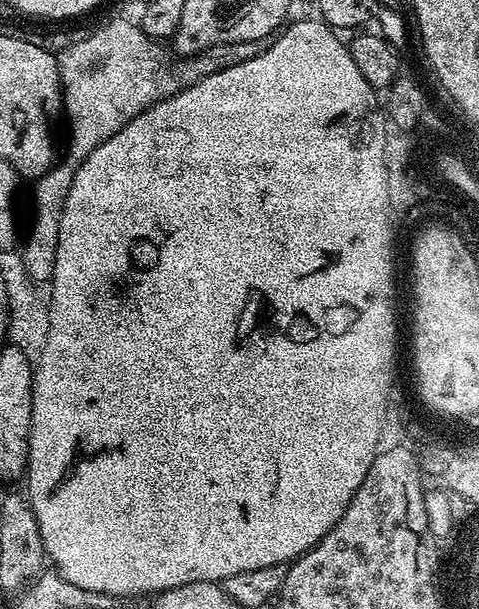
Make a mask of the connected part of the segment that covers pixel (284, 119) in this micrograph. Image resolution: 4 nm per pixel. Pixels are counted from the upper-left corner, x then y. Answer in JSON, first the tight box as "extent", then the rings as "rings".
{"extent":[25,18,401,591],"rings":[[[315,18],[315,19],[303,19],[303,20],[301,20],[301,21],[300,21],[300,23],[295,23],[295,24],[293,24],[293,25],[292,25],[292,27],[290,27],[290,25],[287,25],[287,26],[284,26],[284,27],[283,27],[283,28],[282,28],[282,31],[281,31],[281,33],[279,33],[279,34],[276,34],[276,35],[275,35],[275,36],[274,36],[274,38],[272,38],[272,39],[271,39],[271,40],[270,40],[270,42],[268,42],[268,45],[267,45],[267,50],[265,50],[265,51],[263,51],[263,52],[262,52],[262,53],[261,53],[261,54],[260,54],[260,55],[258,55],[258,56],[257,56],[257,57],[253,57],[253,58],[252,58],[252,59],[250,59],[250,60],[249,60],[249,61],[241,61],[241,65],[233,65],[233,69],[221,69],[221,73],[213,73],[213,77],[204,77],[204,79],[202,79],[202,80],[201,80],[201,81],[197,81],[197,82],[196,82],[196,83],[195,83],[195,84],[193,84],[193,85],[192,85],[192,87],[186,87],[186,89],[184,89],[184,91],[179,91],[179,92],[178,92],[178,93],[176,93],[176,94],[175,94],[175,95],[169,95],[169,96],[167,96],[167,98],[166,98],[166,99],[160,99],[160,100],[159,100],[159,102],[157,102],[157,103],[152,103],[152,104],[151,104],[151,106],[150,106],[150,107],[148,107],[148,108],[147,108],[147,110],[146,110],[146,111],[142,111],[142,112],[141,112],[141,114],[139,114],[139,115],[138,115],[138,116],[137,116],[137,117],[133,117],[133,118],[132,118],[132,119],[131,119],[131,120],[130,120],[130,121],[129,121],[129,122],[128,122],[128,123],[126,123],[126,124],[125,124],[125,125],[124,125],[124,126],[123,126],[123,128],[121,128],[121,129],[120,129],[120,131],[118,131],[118,132],[117,132],[117,133],[113,133],[113,137],[109,137],[109,141],[105,141],[105,142],[104,142],[104,143],[102,143],[102,144],[101,144],[101,145],[97,145],[97,149],[93,149],[93,153],[89,153],[89,157],[85,157],[85,161],[84,161],[84,162],[83,162],[83,164],[81,164],[81,166],[80,166],[80,167],[78,167],[78,169],[76,169],[76,171],[75,171],[75,176],[74,176],[74,177],[73,177],[73,181],[72,181],[72,182],[71,182],[71,188],[70,188],[70,189],[69,189],[69,197],[68,197],[68,198],[67,198],[67,200],[66,200],[66,201],[65,201],[65,205],[64,205],[64,206],[63,206],[63,216],[62,216],[62,217],[61,217],[61,221],[60,221],[60,222],[59,222],[59,240],[58,240],[58,241],[57,241],[57,253],[56,253],[56,254],[55,254],[55,268],[54,268],[54,269],[53,269],[53,273],[52,273],[52,274],[51,274],[51,278],[50,278],[50,280],[49,280],[49,286],[51,286],[51,303],[50,303],[50,299],[49,299],[49,306],[48,306],[48,307],[47,307],[47,316],[48,316],[48,317],[49,317],[49,337],[48,337],[48,338],[47,338],[47,340],[46,340],[46,341],[45,341],[45,349],[44,349],[44,350],[43,350],[43,352],[42,352],[42,353],[41,353],[41,357],[40,357],[40,358],[39,358],[39,362],[38,362],[38,364],[37,364],[37,365],[38,365],[38,366],[36,366],[36,367],[35,367],[35,394],[34,394],[34,395],[33,395],[33,413],[32,413],[32,414],[31,414],[31,436],[30,436],[30,437],[29,437],[29,453],[28,453],[28,454],[27,454],[27,473],[26,473],[26,476],[25,476],[25,484],[26,484],[26,483],[27,483],[27,491],[26,491],[26,490],[25,490],[25,495],[26,495],[26,498],[27,498],[27,499],[28,499],[28,500],[29,500],[29,502],[30,502],[30,505],[31,505],[31,509],[32,509],[32,512],[33,512],[33,513],[34,513],[34,515],[35,515],[35,517],[36,517],[36,521],[37,521],[37,525],[38,525],[38,526],[39,526],[39,527],[40,527],[40,535],[41,535],[41,541],[42,541],[42,542],[43,542],[43,548],[44,548],[44,549],[46,549],[46,550],[47,550],[47,551],[48,551],[48,552],[50,552],[50,554],[51,554],[51,555],[52,555],[52,556],[53,556],[53,554],[55,554],[55,559],[56,559],[56,561],[57,561],[57,562],[58,562],[58,563],[59,563],[59,565],[57,565],[57,567],[58,567],[58,570],[59,570],[59,571],[60,571],[60,572],[61,572],[61,573],[63,573],[63,574],[64,574],[64,575],[69,575],[69,576],[71,576],[71,577],[73,577],[73,578],[75,578],[75,579],[77,579],[77,581],[81,581],[81,582],[83,582],[83,583],[85,583],[85,586],[86,586],[86,587],[89,587],[89,588],[91,588],[91,590],[92,590],[92,591],[94,591],[94,590],[95,590],[95,588],[96,588],[96,587],[99,587],[99,588],[101,588],[101,589],[108,589],[108,590],[112,590],[112,591],[114,591],[114,590],[116,590],[116,589],[150,589],[150,587],[158,587],[158,586],[168,586],[168,585],[169,585],[169,581],[185,581],[185,580],[186,580],[186,579],[198,579],[198,580],[199,580],[199,581],[205,581],[205,582],[206,582],[206,583],[219,583],[219,582],[220,582],[220,581],[226,581],[226,580],[227,580],[227,579],[228,579],[228,578],[229,578],[229,577],[233,577],[233,576],[234,576],[234,575],[236,575],[236,574],[237,574],[237,573],[245,573],[245,572],[246,572],[246,571],[252,571],[252,570],[253,570],[253,569],[265,569],[265,568],[266,568],[266,567],[278,567],[278,566],[280,566],[280,565],[287,565],[287,564],[290,564],[290,563],[291,563],[291,562],[292,562],[292,561],[294,561],[294,560],[296,560],[296,559],[298,559],[298,558],[299,558],[299,556],[300,556],[300,555],[304,555],[304,553],[305,553],[305,552],[307,552],[307,551],[309,551],[309,550],[311,550],[311,548],[313,548],[313,547],[315,547],[315,546],[317,546],[317,545],[318,545],[318,543],[319,543],[319,542],[320,542],[320,541],[321,541],[321,540],[322,540],[322,539],[323,539],[323,538],[325,538],[325,537],[326,537],[326,535],[328,535],[328,534],[329,534],[329,533],[330,533],[330,531],[331,531],[331,530],[332,530],[332,529],[333,529],[333,525],[337,525],[337,521],[341,521],[341,517],[342,517],[342,516],[343,516],[343,514],[344,514],[344,513],[345,513],[345,509],[349,509],[349,501],[353,501],[353,497],[354,497],[354,496],[355,496],[355,494],[356,494],[356,493],[357,493],[357,489],[361,489],[361,481],[365,481],[365,473],[369,473],[369,469],[370,469],[370,468],[371,468],[371,466],[370,466],[370,465],[369,465],[369,452],[371,452],[371,451],[375,451],[375,447],[374,447],[374,437],[375,437],[375,435],[376,435],[376,434],[377,434],[377,425],[378,425],[378,424],[379,424],[379,422],[381,422],[381,420],[383,420],[383,398],[384,398],[384,397],[385,397],[385,393],[386,393],[386,392],[387,392],[387,390],[388,390],[388,388],[389,388],[389,386],[390,386],[390,385],[391,385],[391,384],[392,384],[392,382],[391,382],[391,379],[392,379],[392,377],[391,377],[391,350],[394,350],[394,349],[395,349],[395,347],[396,347],[396,346],[395,346],[395,344],[394,344],[394,343],[393,343],[393,340],[394,340],[394,333],[395,333],[395,332],[396,332],[396,331],[398,331],[398,330],[399,330],[399,329],[400,329],[400,327],[401,327],[401,323],[400,323],[400,320],[399,320],[399,319],[398,319],[398,318],[397,318],[397,316],[396,316],[396,315],[394,315],[394,314],[393,314],[393,312],[392,312],[392,307],[391,307],[391,304],[392,304],[392,285],[391,285],[391,282],[392,282],[392,281],[393,281],[393,277],[392,277],[392,276],[391,276],[391,271],[392,271],[392,270],[393,270],[393,257],[392,257],[392,256],[391,256],[391,255],[390,255],[390,252],[389,252],[389,251],[388,251],[388,246],[387,246],[387,234],[386,234],[386,232],[387,232],[387,226],[386,226],[386,225],[385,225],[385,217],[384,217],[384,216],[383,216],[383,195],[379,195],[379,193],[377,193],[377,185],[381,185],[381,183],[384,183],[384,182],[385,182],[385,180],[384,180],[384,179],[383,179],[383,159],[381,159],[381,155],[367,155],[367,137],[369,137],[369,135],[371,135],[371,133],[373,133],[373,131],[375,131],[375,129],[377,129],[377,127],[380,127],[380,126],[381,126],[381,125],[380,125],[380,124],[379,124],[379,123],[375,123],[375,119],[373,119],[373,101],[374,101],[374,99],[367,99],[367,89],[368,89],[368,87],[370,87],[370,86],[372,86],[372,80],[371,80],[371,79],[370,79],[370,78],[368,78],[368,76],[367,76],[367,75],[366,75],[366,74],[365,74],[365,76],[363,76],[363,71],[362,71],[362,69],[361,69],[361,68],[359,68],[359,67],[358,67],[358,65],[357,65],[357,64],[355,64],[355,59],[354,59],[354,57],[353,57],[353,56],[351,56],[351,55],[350,55],[350,53],[349,53],[349,52],[347,52],[347,47],[346,47],[346,45],[345,45],[345,44],[343,44],[343,43],[342,43],[342,41],[341,41],[341,40],[339,40],[339,39],[338,39],[338,37],[337,37],[337,36],[335,36],[335,35],[338,35],[338,34],[336,34],[336,32],[335,32],[335,31],[334,31],[334,30],[332,30],[332,28],[330,28],[330,27],[328,27],[328,26],[327,26],[327,24],[326,24],[326,23],[324,23],[324,22],[322,22],[322,21],[320,21],[320,20],[319,20],[319,19],[318,19],[318,18]]]}

